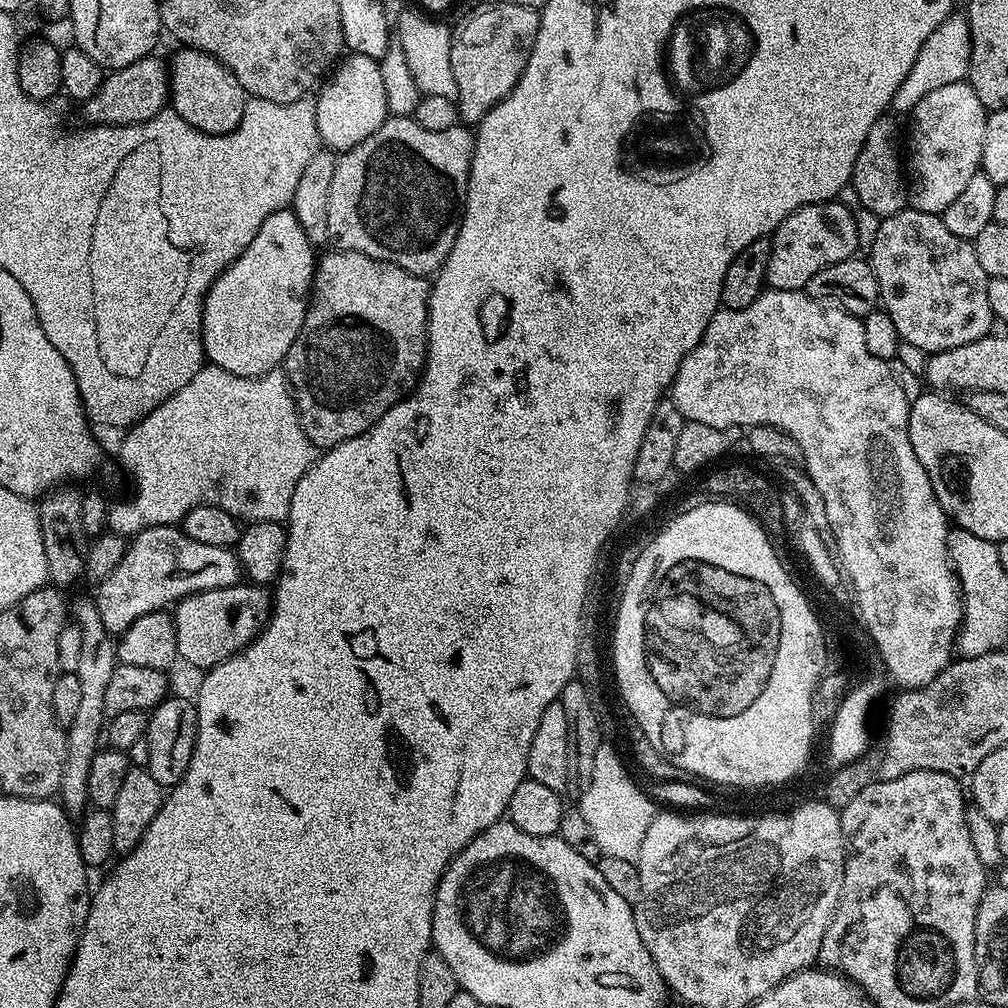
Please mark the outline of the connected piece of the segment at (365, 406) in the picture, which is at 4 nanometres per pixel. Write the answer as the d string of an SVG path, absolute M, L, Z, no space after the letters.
M331 251L324 257L322 255L319 257L312 277L312 290L304 325L294 346L290 346L282 365L282 371L287 376L289 384L292 385L292 395L296 398L296 409L300 411L302 430L306 434L306 438L310 438L310 442L320 450L338 446L342 442L372 429L378 422L378 418L382 418L382 414L386 414L386 410L393 408L399 400L405 399L415 389L424 370L424 357L428 354L429 281L423 276L410 274L410 270L402 270L402 266L391 264L388 260L370 258L366 254L357 252Z

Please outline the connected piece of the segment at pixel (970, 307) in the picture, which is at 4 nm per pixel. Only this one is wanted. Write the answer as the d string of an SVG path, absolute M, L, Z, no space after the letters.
M911 206L893 216L883 217L877 224L880 225L872 236L870 263L874 278L878 278L883 311L894 318L894 326L898 326L900 339L907 347L909 344L923 354L931 354L954 346L966 346L966 342L978 342L978 338L993 331L994 317L986 294L990 277L982 270L978 254L974 254L969 241L958 238L958 234L950 234L937 213L923 212Z

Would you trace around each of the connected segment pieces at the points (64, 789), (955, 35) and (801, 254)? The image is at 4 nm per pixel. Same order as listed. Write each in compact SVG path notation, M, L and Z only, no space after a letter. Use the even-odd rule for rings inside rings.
M95 599L80 600L70 612L74 626L82 634L82 650L78 658L75 673L78 678L78 710L74 718L66 725L66 762L62 766L62 782L58 793L63 807L69 813L79 813L88 804L86 778L90 774L90 762L94 762L94 754L102 747L102 733L106 728L106 685L114 674L118 663L116 658L116 640L106 630L102 622L102 614L98 614Z
M953 14L945 18L922 42L922 50L918 50L918 58L914 58L914 66L910 66L910 72L906 78L902 78L902 86L892 99L892 108L895 111L911 113L918 101L926 98L930 90L938 90L938 86L946 86L950 82L964 80L970 66L970 50L972 49L972 30L963 15Z
M841 202L804 204L778 225L770 239L770 262L766 266L766 284L769 289L799 292L807 289L810 278L834 262L851 260L857 255L860 228L852 212Z

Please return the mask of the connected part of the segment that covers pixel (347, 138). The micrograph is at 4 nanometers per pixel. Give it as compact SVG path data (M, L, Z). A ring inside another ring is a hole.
M345 55L315 93L314 103L320 143L325 149L343 154L358 146L358 142L370 138L370 134L374 134L374 130L378 130L378 126L382 126L390 115L379 60L369 56Z

